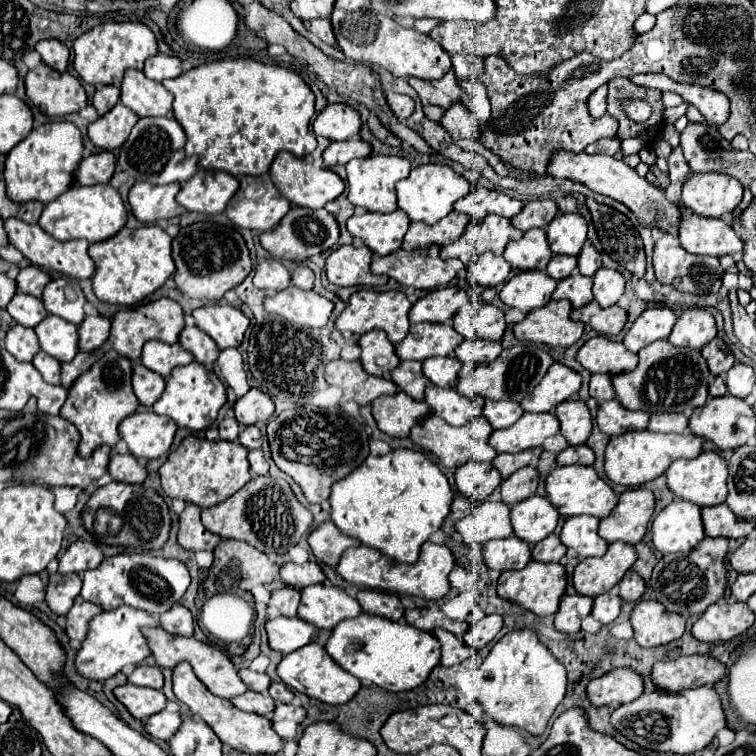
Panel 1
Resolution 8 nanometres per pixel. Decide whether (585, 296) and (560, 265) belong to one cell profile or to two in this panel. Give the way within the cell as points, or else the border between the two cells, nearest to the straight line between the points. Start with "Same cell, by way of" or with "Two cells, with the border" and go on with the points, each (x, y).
Two cells, with the border (557, 281), (563, 280), (563, 278), (567, 278), (567, 276), (571, 276), (571, 274), (577, 268)

